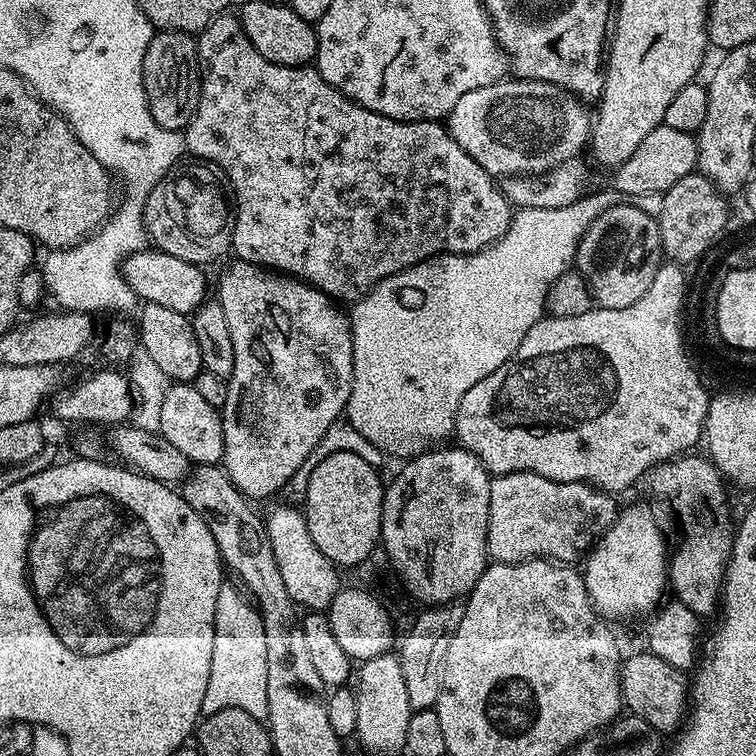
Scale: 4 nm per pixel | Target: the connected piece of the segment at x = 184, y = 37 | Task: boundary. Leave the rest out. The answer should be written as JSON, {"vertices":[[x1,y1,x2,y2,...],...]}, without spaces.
{"vertices":[[157,31,153,35,144,59,144,89,148,109,166,130,179,132,188,127,200,105,200,63,196,49,197,37,191,32]]}

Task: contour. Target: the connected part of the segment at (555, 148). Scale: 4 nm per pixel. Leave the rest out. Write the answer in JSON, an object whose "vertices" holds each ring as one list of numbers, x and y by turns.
{"vertices":[[505,78,497,84,462,94,448,111,446,127,454,142,458,142,458,146,462,146,462,150,466,150,466,154,470,154,470,158,474,158,474,162,478,162,478,166,492,177,537,176,562,166,568,160,577,159,580,151,589,147,594,120,584,108,587,108,585,101,550,80]]}

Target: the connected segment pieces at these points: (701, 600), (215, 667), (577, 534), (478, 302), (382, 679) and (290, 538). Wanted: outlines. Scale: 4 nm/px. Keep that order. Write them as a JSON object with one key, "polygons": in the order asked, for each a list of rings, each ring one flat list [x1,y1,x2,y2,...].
{"polygons":[[[685,454,675,459,667,460,659,464,646,476,647,482,652,483,656,492,672,492,672,504,680,515,680,524,684,527,684,537,680,545,675,545,674,551,668,558,668,583,670,592,675,599,682,602,694,614,701,618,715,617,722,604,722,589,724,587,724,575,728,569,728,559,732,553,732,538,734,535,734,520,728,517,728,496,724,493,726,481,715,464,707,455]],[[226,582,218,590,214,610,214,658,210,658,210,682,206,682,206,695,202,697,202,713,209,716,218,714,218,710,233,708,267,721,266,630,255,603,248,601,247,604,245,593,236,588]],[[528,471,511,472,491,479,488,515,488,555,498,564,521,564,523,560,554,560,569,566,583,561,597,540,616,520,619,507,609,493,590,484,560,483]],[[609,190,609,192,585,194,570,206,521,208,513,215,506,234,502,234,502,238,498,238,498,242,494,242,477,252,472,252,469,256,457,252,441,252,439,256,431,256,429,260,423,260,422,263,415,264,412,268,402,270,393,276,387,276,382,282,374,285,366,295,351,305,352,389,346,409,347,421,358,430,358,433,362,434,363,438,372,442,388,458,392,458,392,456,404,456,403,458,418,456,429,447,428,440,447,441,444,439,447,436,449,439,456,427,458,406,462,402,466,390,470,390,470,386,474,386,474,382,482,382,482,378,494,374,494,370,498,370,498,366,502,366,512,357,512,352,518,350,522,338,526,338,526,330,530,330,530,326,534,326,538,321,544,319,550,286,559,276,573,267,576,254,580,250,580,239,588,232,588,227,595,220,599,220,604,215,604,211,615,206,617,202,617,193]],[[387,652,378,658,363,661,359,665,354,688,358,702,355,739,360,739,361,746,372,752,401,753,406,742,406,726,410,726,414,709,406,695,406,681,402,679,399,655]],[[290,506,272,508,269,510,268,516,266,512,264,528,268,531,270,538,270,550,274,550,274,562,278,562,278,570,282,570,282,582,286,582,286,590,292,601,304,610,324,612,328,609,336,595,340,593,342,581,340,581,339,574,341,575,341,573,338,571,337,565,332,564,330,558,326,558,326,554,322,554,322,550,318,550,318,546,314,546,314,538,310,538,310,530,303,511,299,507]]]}

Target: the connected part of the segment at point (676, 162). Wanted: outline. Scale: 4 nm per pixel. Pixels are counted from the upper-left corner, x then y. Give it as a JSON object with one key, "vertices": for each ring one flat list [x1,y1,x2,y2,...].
{"vertices":[[662,123,654,130,650,130,650,134,642,138,638,150,634,150,634,154,630,154,630,158,626,158,626,162,622,162,614,170,616,176,614,188,624,198,635,198,655,192,663,194,670,190,670,186,674,186,674,182,678,182,678,178,686,178,686,174,694,171,697,171,695,135,671,129]]}

